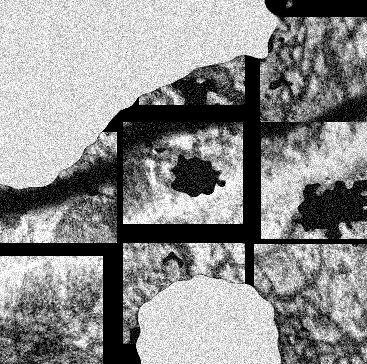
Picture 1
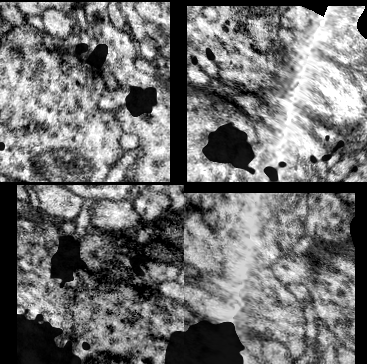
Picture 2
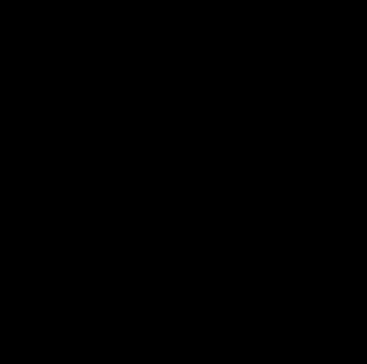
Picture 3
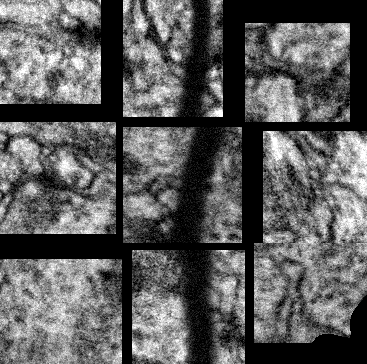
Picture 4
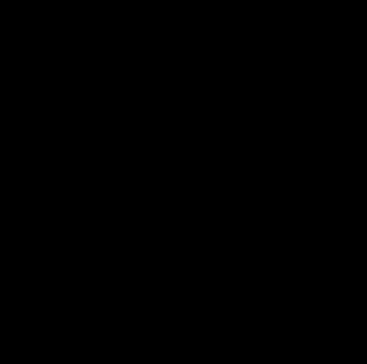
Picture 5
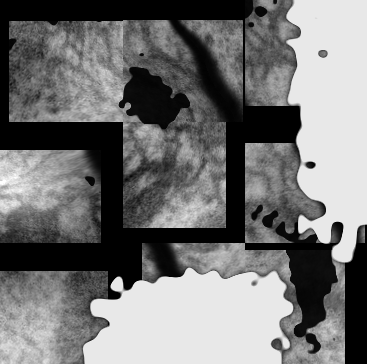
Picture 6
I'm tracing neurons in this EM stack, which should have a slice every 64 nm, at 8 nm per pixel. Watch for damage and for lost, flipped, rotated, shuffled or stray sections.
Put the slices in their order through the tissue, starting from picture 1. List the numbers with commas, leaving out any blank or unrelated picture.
1, 6, 4, 2

